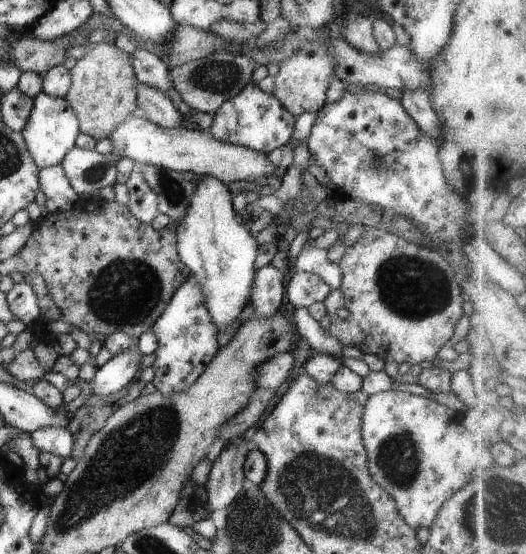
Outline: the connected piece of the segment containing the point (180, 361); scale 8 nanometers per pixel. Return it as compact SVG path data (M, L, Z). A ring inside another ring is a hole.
M193 276L173 293L167 307L151 329L159 345L151 365L155 373L152 382L157 392L163 395L171 395L191 387L220 349L217 327L205 307L205 295L201 291L201 285Z

